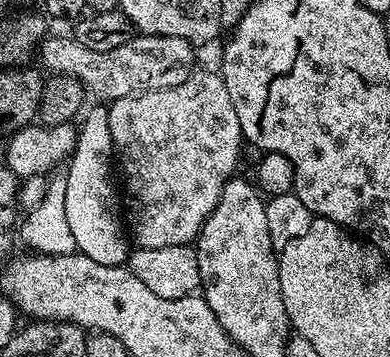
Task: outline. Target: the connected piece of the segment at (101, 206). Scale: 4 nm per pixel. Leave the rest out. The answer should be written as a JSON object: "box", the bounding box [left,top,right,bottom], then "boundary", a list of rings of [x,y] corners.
{"box":[63,102,130,266],"boundary":[[[96,102],[93,105],[88,113],[83,113],[84,121],[83,116],[79,121],[76,145],[63,173],[66,178],[66,223],[70,225],[70,234],[74,234],[76,251],[88,258],[94,258],[94,262],[102,262],[104,266],[121,266],[130,255],[130,236],[126,231],[125,213],[124,216],[120,213],[120,196],[116,193],[116,180],[112,177],[114,149],[110,138],[110,118],[103,103]]]}

